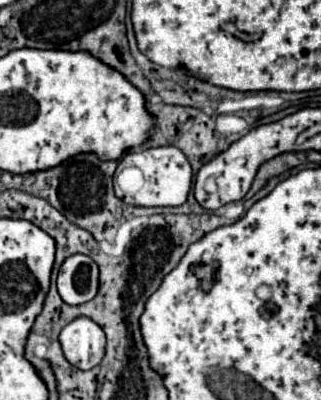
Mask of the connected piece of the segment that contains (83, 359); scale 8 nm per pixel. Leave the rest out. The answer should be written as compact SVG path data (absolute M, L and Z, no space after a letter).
M80 316L64 326L60 332L60 344L70 364L80 370L90 370L104 358L106 336L94 320Z

